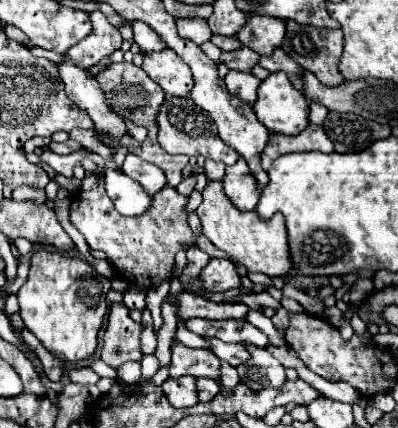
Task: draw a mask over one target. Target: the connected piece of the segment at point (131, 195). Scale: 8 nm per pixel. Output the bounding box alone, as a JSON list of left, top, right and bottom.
[106,169,152,217]

